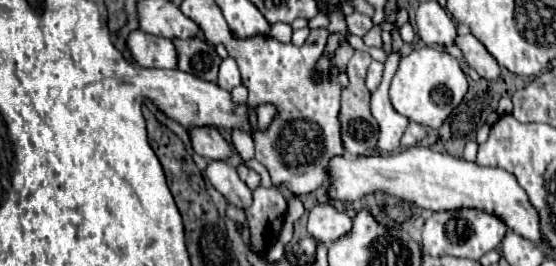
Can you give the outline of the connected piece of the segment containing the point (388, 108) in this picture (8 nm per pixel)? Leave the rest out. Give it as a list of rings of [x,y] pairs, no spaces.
[[[391,52],[387,62],[385,62],[385,72],[383,72],[383,82],[381,86],[371,94],[371,112],[375,116],[375,120],[379,122],[379,144],[377,148],[381,152],[395,152],[399,150],[399,142],[401,142],[401,136],[409,124],[409,120],[405,116],[401,116],[393,104],[389,102],[389,84],[391,84],[391,78],[399,66],[399,58],[401,54],[399,52]]]

